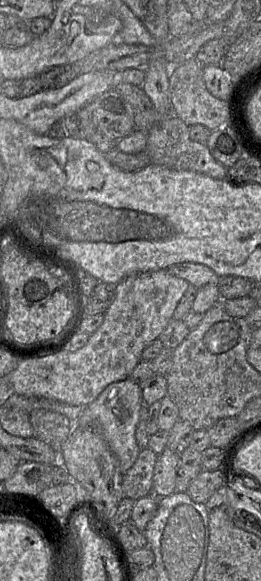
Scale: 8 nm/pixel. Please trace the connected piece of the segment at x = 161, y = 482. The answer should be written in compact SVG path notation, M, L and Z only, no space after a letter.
M167 448L158 455L150 495L163 498L176 492L179 455L180 453Z

